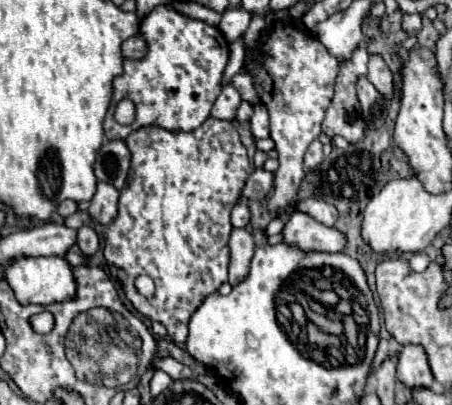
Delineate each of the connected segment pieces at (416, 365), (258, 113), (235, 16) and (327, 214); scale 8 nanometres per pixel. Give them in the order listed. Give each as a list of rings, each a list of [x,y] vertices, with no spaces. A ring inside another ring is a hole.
[[[410,343],[404,345],[398,357],[398,379],[406,387],[432,387],[434,375],[430,371],[426,351],[422,347]]]
[[[256,103],[254,105],[254,115],[250,117],[250,129],[252,129],[252,135],[254,137],[268,137],[268,127],[270,127],[270,117],[268,117],[268,111],[262,103]]]
[[[234,7],[234,9],[224,11],[218,27],[226,35],[228,41],[236,41],[246,31],[248,23],[250,23],[250,15],[242,7]]]
[[[302,199],[302,201],[296,201],[296,209],[302,211],[302,213],[308,213],[312,215],[318,223],[324,223],[326,227],[332,227],[338,219],[338,211],[334,205],[322,201],[322,199]]]

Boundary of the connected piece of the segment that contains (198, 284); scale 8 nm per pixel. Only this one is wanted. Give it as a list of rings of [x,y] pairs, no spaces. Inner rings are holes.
[[[206,119],[198,127],[198,133],[170,133],[160,127],[142,127],[126,137],[126,145],[132,153],[132,167],[128,183],[120,191],[118,215],[112,223],[98,225],[96,229],[106,243],[104,259],[110,275],[122,283],[134,309],[152,321],[160,321],[174,343],[184,343],[192,313],[210,293],[228,281],[230,211],[242,197],[242,187],[252,173],[252,165],[234,125],[218,119]],[[138,275],[148,275],[154,281],[156,293],[152,297],[144,297],[136,291],[134,281]]]

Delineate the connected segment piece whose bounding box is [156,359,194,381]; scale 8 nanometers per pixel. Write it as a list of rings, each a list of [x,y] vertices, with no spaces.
[[[160,359],[160,361],[156,361],[156,367],[166,371],[172,379],[180,379],[182,381],[182,379],[192,379],[194,377],[194,373],[186,365],[178,363],[176,359]]]

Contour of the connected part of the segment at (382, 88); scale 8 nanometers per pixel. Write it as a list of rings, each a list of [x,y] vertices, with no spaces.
[[[372,55],[368,61],[368,81],[376,87],[376,91],[384,97],[390,99],[392,97],[392,73],[388,69],[388,65],[382,61],[380,55]]]

